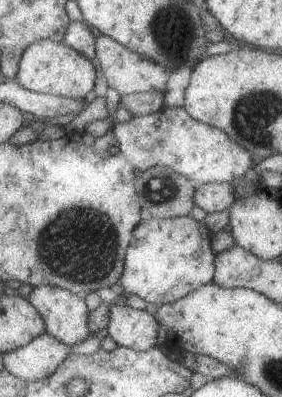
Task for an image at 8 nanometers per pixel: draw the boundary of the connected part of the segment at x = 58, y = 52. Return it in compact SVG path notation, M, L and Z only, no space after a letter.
M41 39L32 44L23 54L16 78L21 86L30 91L82 99L86 98L87 94L95 88L97 70L89 57L82 52L77 52L67 43Z

